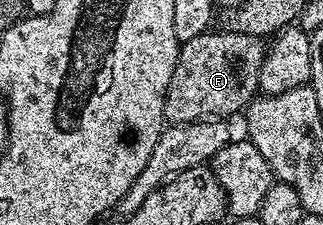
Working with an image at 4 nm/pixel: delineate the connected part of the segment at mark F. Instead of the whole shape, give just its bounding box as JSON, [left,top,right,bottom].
[166,31,267,124]

